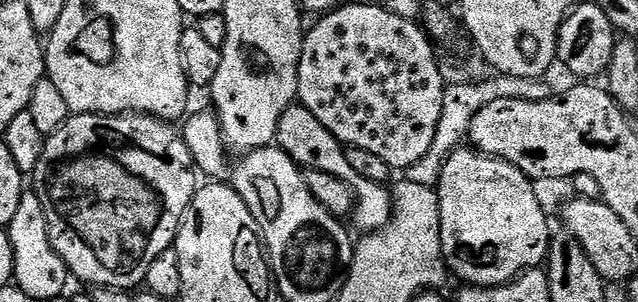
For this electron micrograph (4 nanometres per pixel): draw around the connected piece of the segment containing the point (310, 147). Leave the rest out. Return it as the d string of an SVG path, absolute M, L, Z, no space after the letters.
M294 103L285 111L282 119L278 119L275 144L283 153L290 155L290 159L299 165L301 170L326 171L326 175L334 175L352 187L354 208L350 221L360 228L361 234L372 233L376 229L386 227L386 223L392 217L391 192L381 182L358 175L354 167L346 163L345 146L341 145L334 135L330 135L330 131L326 131L326 127L322 127L322 123L314 119L314 115L310 115L306 106Z

